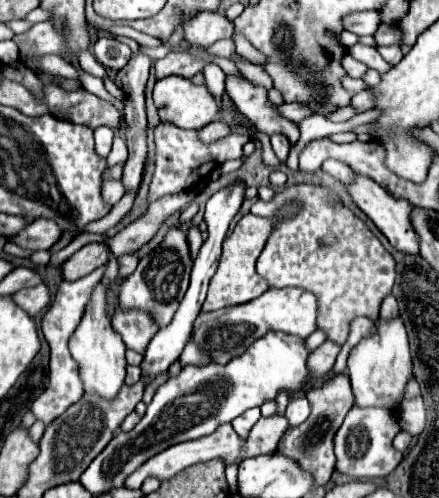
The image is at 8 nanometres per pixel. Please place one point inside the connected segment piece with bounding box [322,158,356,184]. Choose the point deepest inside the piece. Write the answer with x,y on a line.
342,171

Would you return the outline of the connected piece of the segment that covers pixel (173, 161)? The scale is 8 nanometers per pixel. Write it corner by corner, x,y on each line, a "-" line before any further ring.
160,124
154,130
156,140
156,170
150,184
150,202
158,200
164,194
176,194
182,190
190,190
192,186
204,182
208,174
232,158
242,158
242,146
250,140
248,134
230,134
212,144
200,142
194,130
182,130
174,124

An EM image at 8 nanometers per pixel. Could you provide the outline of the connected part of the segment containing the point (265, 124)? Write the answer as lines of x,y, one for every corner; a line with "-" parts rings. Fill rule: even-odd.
228,74
226,76
226,92
238,106
238,110
254,122
254,126
266,134
286,134
292,144
298,142
300,132
298,126
286,120
278,108
268,100
268,90
262,86
252,84
242,74

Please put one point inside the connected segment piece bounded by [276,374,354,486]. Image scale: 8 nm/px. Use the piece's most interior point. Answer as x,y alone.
310,444

